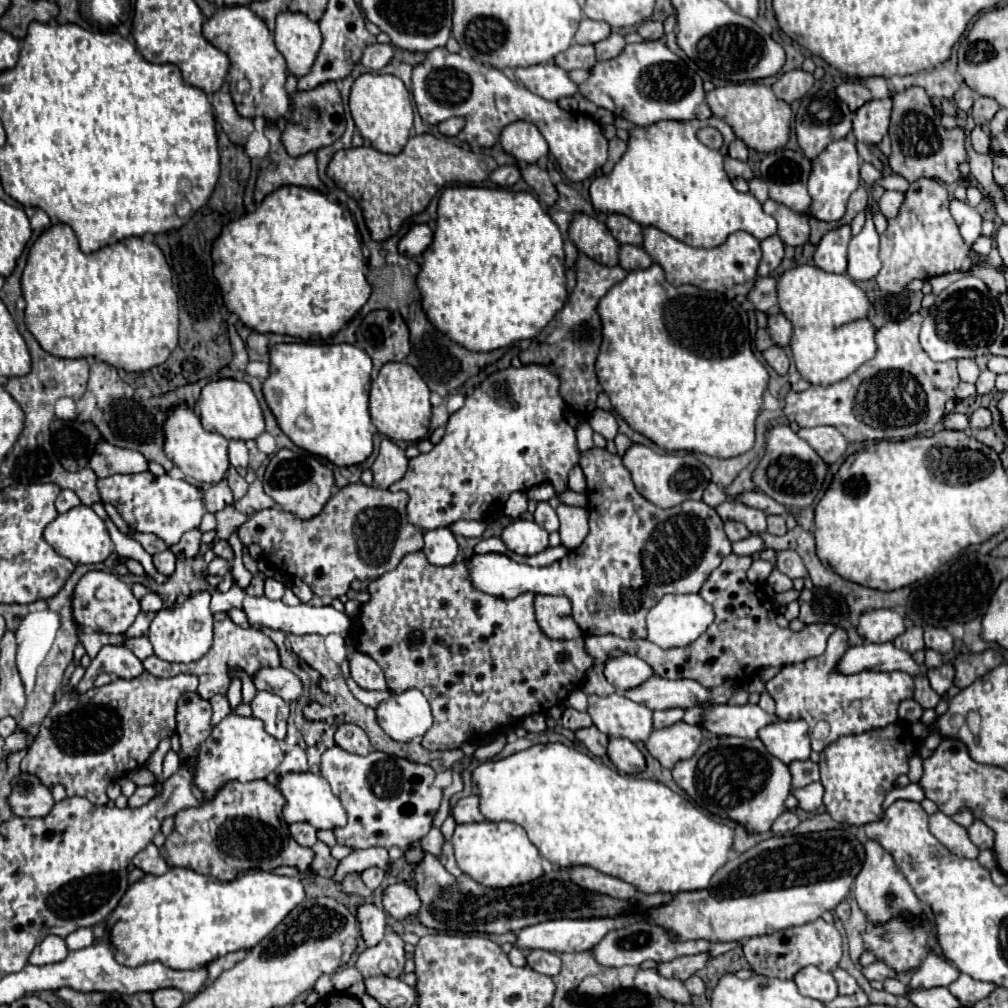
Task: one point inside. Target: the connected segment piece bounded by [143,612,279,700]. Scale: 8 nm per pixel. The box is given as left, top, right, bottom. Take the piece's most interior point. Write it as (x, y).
(249, 649)

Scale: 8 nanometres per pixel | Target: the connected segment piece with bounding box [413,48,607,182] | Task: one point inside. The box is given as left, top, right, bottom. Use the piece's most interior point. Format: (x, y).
(444, 84)

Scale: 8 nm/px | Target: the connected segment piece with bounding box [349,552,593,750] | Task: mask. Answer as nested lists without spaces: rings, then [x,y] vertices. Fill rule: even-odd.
[[[413,552],[395,570],[369,582],[367,590],[371,600],[361,606],[349,636],[359,652],[371,656],[381,666],[391,692],[417,688],[425,694],[433,710],[433,726],[423,734],[427,750],[459,748],[463,742],[475,742],[503,726],[515,726],[523,716],[535,712],[547,714],[573,688],[579,688],[585,672],[593,666],[581,638],[551,640],[541,632],[533,612],[533,592],[525,592],[513,600],[475,592],[467,580],[465,562],[433,566],[423,552]]]

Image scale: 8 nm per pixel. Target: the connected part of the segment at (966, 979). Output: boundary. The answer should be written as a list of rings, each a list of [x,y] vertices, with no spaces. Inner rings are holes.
[[[961,974],[955,984],[949,986],[951,992],[955,992],[955,996],[959,996],[959,1000],[963,1000],[965,1004],[977,1004],[979,1000],[987,998],[997,986],[991,982],[981,982],[971,978],[969,974]]]

